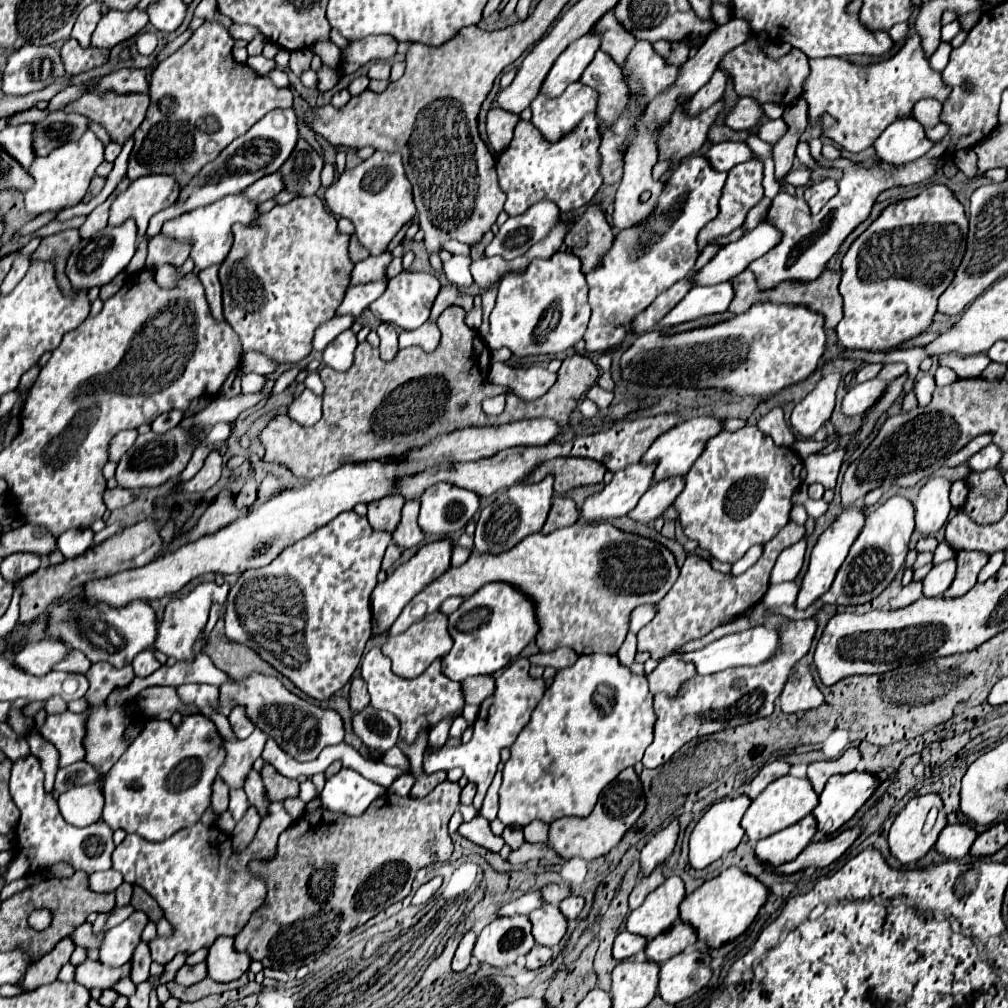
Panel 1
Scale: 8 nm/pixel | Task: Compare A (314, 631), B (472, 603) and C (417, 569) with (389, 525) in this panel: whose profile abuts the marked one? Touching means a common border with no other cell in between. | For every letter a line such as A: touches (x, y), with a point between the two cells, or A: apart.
A: touches (374, 528)
B: apart
C: apart

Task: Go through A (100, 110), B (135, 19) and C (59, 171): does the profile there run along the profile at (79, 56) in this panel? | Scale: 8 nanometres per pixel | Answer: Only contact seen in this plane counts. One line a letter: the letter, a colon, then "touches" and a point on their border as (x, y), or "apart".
A: apart
B: touches (100, 47)
C: apart

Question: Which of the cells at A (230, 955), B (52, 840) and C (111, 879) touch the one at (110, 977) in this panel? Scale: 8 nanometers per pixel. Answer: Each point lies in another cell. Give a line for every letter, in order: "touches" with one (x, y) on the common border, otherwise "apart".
A: apart
B: apart
C: apart

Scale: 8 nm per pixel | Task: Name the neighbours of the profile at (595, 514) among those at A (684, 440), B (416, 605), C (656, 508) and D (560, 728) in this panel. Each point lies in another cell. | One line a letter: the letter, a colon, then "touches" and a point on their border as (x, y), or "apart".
A: touches (655, 467)
B: touches (594, 521)
C: touches (639, 499)
D: apart

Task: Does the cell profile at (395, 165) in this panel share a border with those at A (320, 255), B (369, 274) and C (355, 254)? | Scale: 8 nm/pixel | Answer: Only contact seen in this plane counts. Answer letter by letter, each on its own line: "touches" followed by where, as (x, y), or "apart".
A: touches (328, 209)
B: touches (378, 254)
C: touches (362, 246)

